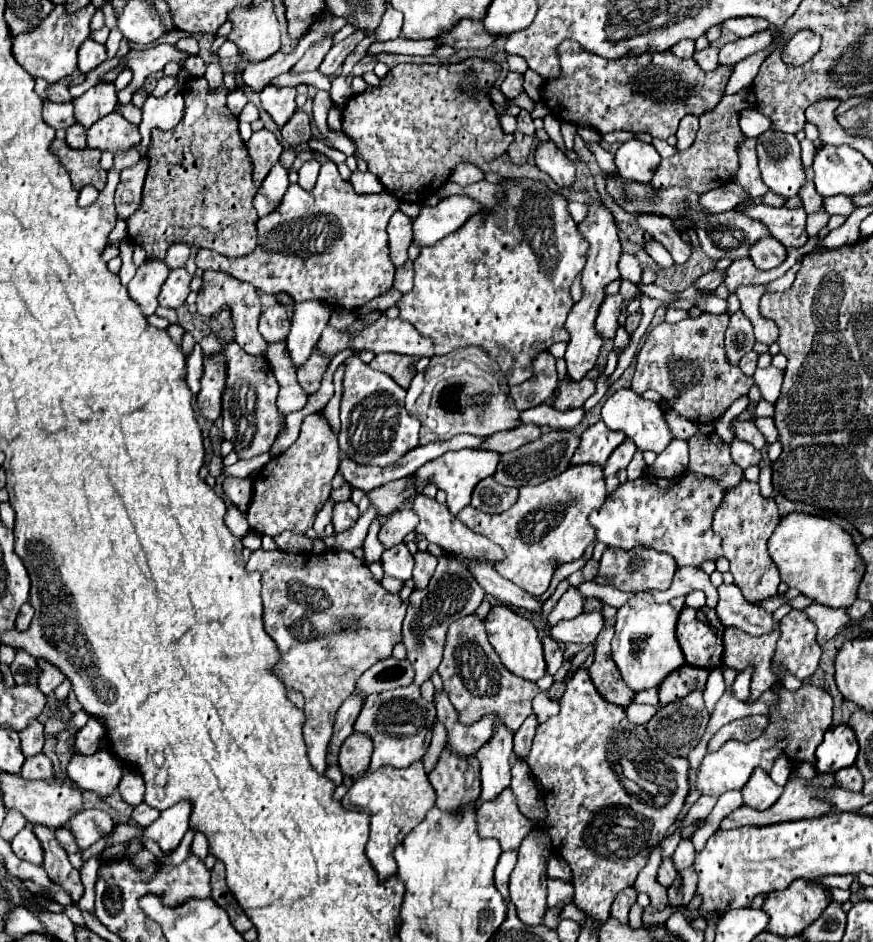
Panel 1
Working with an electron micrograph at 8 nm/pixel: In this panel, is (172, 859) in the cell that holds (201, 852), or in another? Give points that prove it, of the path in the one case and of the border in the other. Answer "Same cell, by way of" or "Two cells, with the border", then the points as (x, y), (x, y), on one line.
Two cells, with the border (191, 852), (193, 838), (195, 837), (195, 834), (197, 832)

